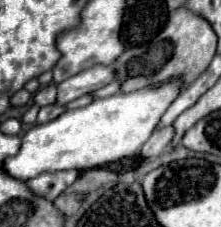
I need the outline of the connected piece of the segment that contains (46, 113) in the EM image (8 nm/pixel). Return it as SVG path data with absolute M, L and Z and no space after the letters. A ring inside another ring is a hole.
M59 105L41 107L41 109L39 109L39 115L37 115L37 123L47 123L47 121L59 117L63 111L65 111L65 107L59 107Z

